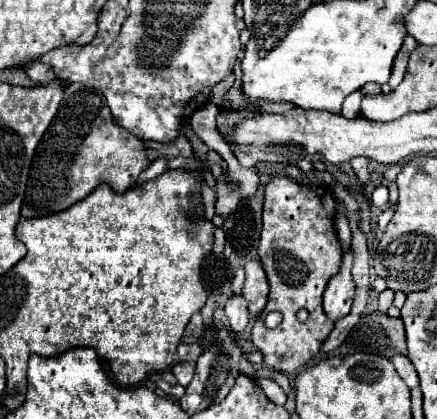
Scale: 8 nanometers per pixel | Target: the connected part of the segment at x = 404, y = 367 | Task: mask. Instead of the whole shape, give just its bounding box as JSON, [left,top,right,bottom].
[391,356,419,388]

